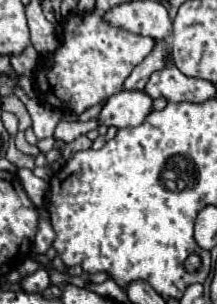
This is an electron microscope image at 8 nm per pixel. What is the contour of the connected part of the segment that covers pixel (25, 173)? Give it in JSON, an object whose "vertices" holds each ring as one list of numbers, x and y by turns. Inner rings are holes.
{"vertices":[[18,169,18,177,22,181,22,187,24,191,28,193,30,201,36,205,36,207,42,207,44,201,46,201,46,191,48,191,48,183,40,177,36,177,30,169]]}

